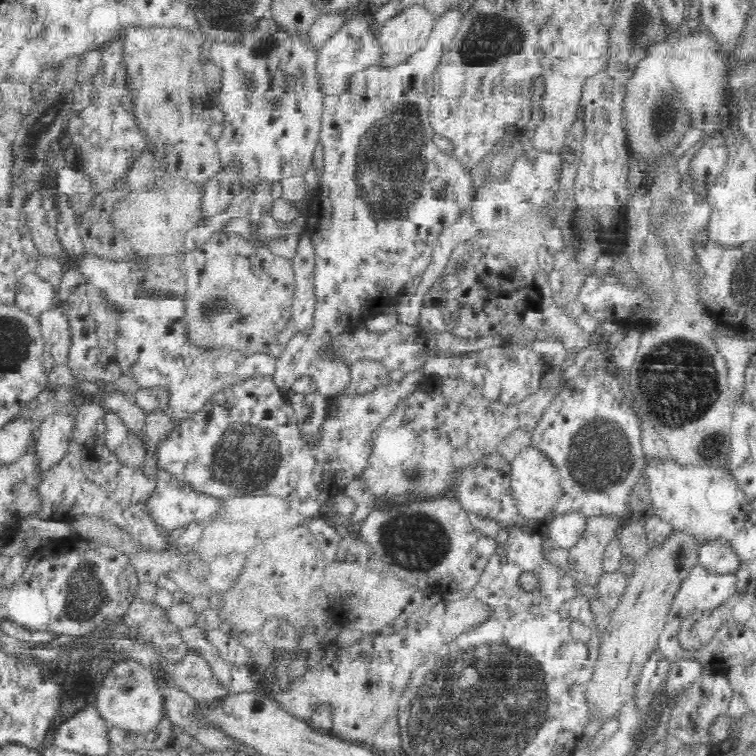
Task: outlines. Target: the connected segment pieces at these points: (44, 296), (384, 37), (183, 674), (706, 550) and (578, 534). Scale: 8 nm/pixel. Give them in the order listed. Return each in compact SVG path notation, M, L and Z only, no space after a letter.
M35 270L26 273L18 281L16 305L33 318L39 318L44 312L57 304L56 288L45 281Z
M421 3L409 5L384 20L377 30L384 66L404 64L410 55L420 51L438 18L438 14Z
M190 651L180 662L160 671L167 673L169 680L195 698L198 704L208 704L229 693L201 653Z
M720 539L702 543L696 552L696 558L697 564L716 576L735 574L741 565L736 553L728 548L728 543L721 542Z
M582 513L552 515L540 528L548 546L567 550L581 540L586 530L587 519Z

